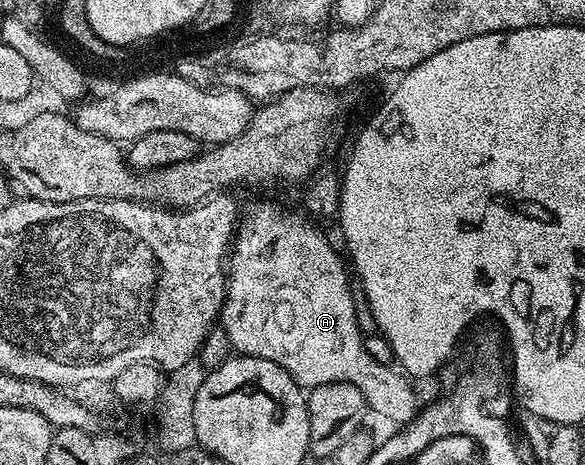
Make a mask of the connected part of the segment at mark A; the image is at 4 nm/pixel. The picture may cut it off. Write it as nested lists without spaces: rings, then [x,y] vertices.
[[[269,202],[259,203],[246,218],[244,215],[240,219],[233,239],[227,259],[225,303],[219,324],[227,332],[237,354],[279,364],[279,368],[287,371],[303,388],[332,382],[351,384],[363,392],[365,405],[372,413],[374,410],[379,417],[397,422],[393,424],[409,422],[419,412],[414,383],[400,369],[371,360],[371,352],[367,352],[365,347],[366,335],[357,323],[359,302],[353,299],[355,286],[346,259],[339,250],[338,254],[328,236],[311,219],[281,206],[272,206]]]

